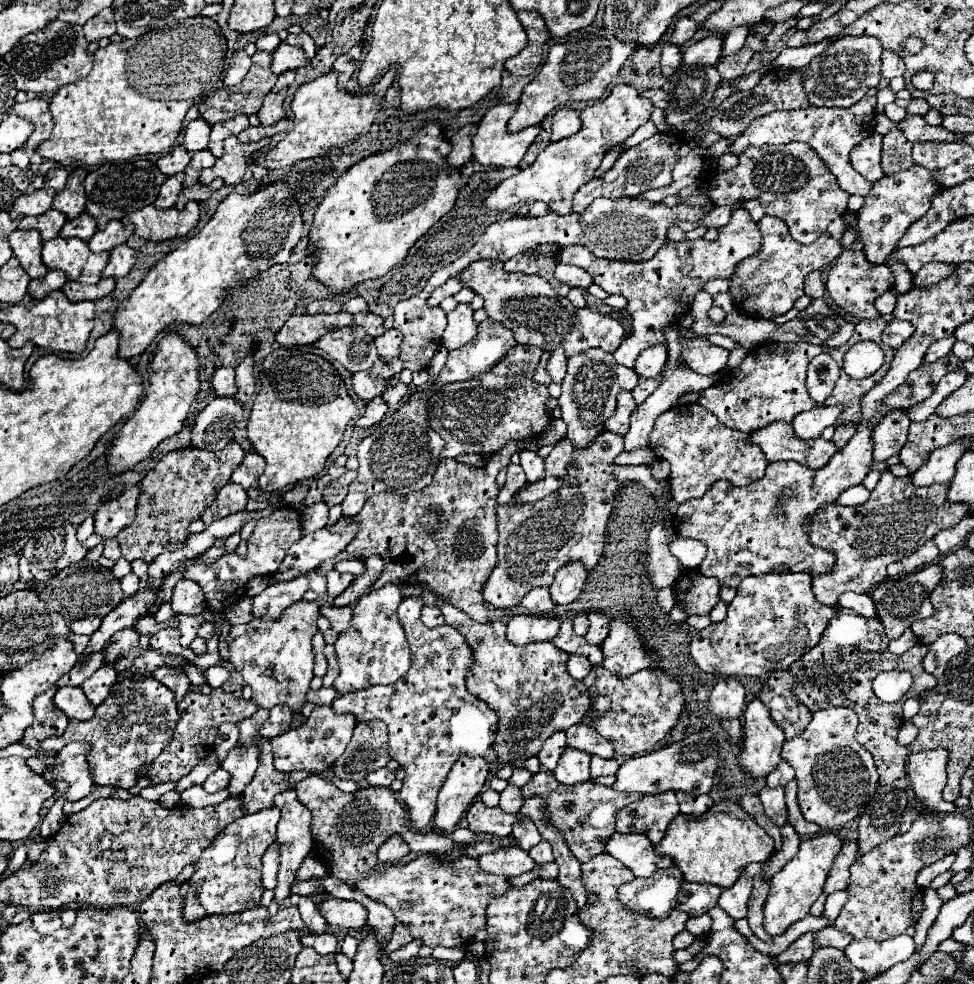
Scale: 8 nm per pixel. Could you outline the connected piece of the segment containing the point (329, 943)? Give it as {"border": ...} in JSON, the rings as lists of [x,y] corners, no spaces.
{"border":[[[323,932],[323,934],[301,934],[301,944],[315,948],[319,954],[331,954],[331,952],[337,952],[339,940],[333,934],[329,934],[329,932]]]}

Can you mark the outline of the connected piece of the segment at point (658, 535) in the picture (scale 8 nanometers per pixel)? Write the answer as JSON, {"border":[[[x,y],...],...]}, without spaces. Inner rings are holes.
{"border":[[[659,522],[653,526],[649,534],[649,570],[651,570],[651,582],[657,588],[675,586],[675,582],[681,578],[685,568],[681,568],[681,562],[671,554],[669,542],[673,538],[673,526],[669,522]]]}

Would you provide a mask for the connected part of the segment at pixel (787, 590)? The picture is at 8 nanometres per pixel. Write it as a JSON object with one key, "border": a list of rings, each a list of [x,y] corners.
{"border":[[[809,574],[749,576],[739,584],[737,596],[729,604],[727,618],[723,622],[707,626],[693,638],[691,656],[703,672],[711,672],[717,676],[733,676],[733,678],[763,676],[763,674],[775,672],[779,668],[789,668],[805,652],[809,652],[813,646],[817,646],[817,642],[821,640],[821,634],[825,632],[833,614],[835,614],[835,608],[817,604],[813,590],[811,590]]]}

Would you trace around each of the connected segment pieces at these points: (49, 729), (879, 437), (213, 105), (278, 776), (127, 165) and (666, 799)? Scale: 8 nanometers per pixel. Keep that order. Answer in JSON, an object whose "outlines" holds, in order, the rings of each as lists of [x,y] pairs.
{"outlines":[[[[51,688],[33,700],[33,716],[35,718],[33,718],[33,724],[27,728],[25,738],[23,738],[23,744],[37,750],[37,756],[43,758],[48,767],[53,764],[55,756],[41,752],[39,744],[41,744],[41,740],[45,740],[49,736],[59,736],[61,732],[65,732],[65,728],[69,724],[69,718],[63,712],[57,712],[57,708],[53,704],[55,692],[57,690]]],[[[893,412],[885,414],[873,428],[871,440],[873,440],[873,460],[887,460],[893,454],[899,454],[899,450],[907,442],[907,428],[911,420],[905,412]]],[[[255,52],[253,54],[253,64],[249,68],[249,72],[245,74],[243,82],[231,86],[231,88],[219,88],[213,96],[205,98],[201,104],[199,104],[199,114],[205,122],[209,124],[217,124],[217,122],[225,122],[225,120],[231,120],[239,114],[245,114],[245,116],[251,116],[251,114],[257,114],[261,104],[263,104],[263,98],[271,92],[273,84],[277,82],[277,76],[271,72],[271,54],[269,52]]],[[[259,740],[259,748],[261,748],[259,770],[253,782],[241,794],[245,802],[245,812],[259,812],[263,808],[273,806],[273,796],[291,788],[287,784],[289,776],[273,768],[273,752],[269,748],[269,740]]],[[[133,158],[125,162],[105,162],[99,168],[91,170],[85,178],[85,192],[87,192],[85,210],[97,220],[99,230],[103,230],[109,220],[113,218],[121,220],[123,216],[141,210],[147,204],[153,204],[165,180],[167,180],[165,174],[161,174],[161,170],[145,158]]],[[[673,790],[655,796],[649,794],[617,812],[615,830],[627,834],[643,832],[653,844],[657,844],[677,814],[679,804]]]]}

